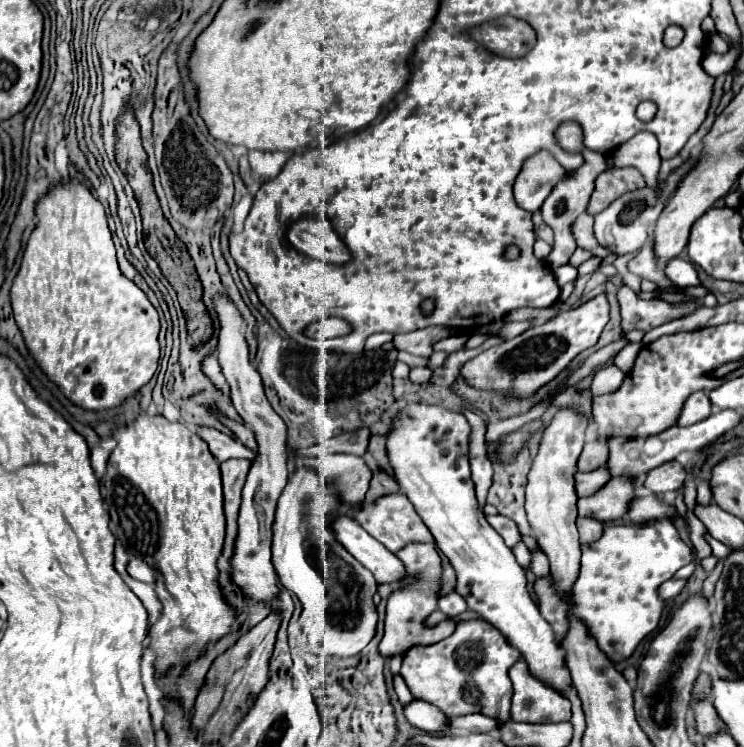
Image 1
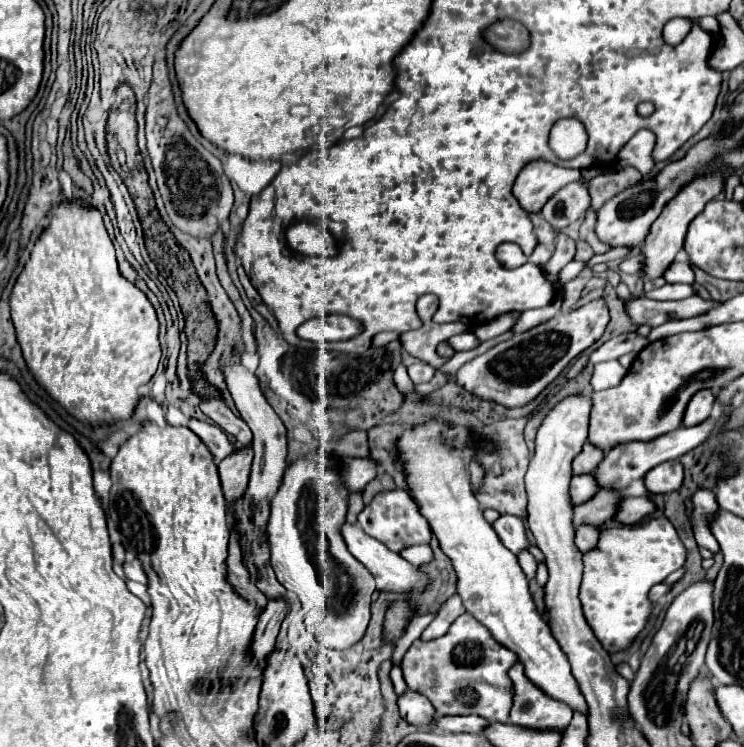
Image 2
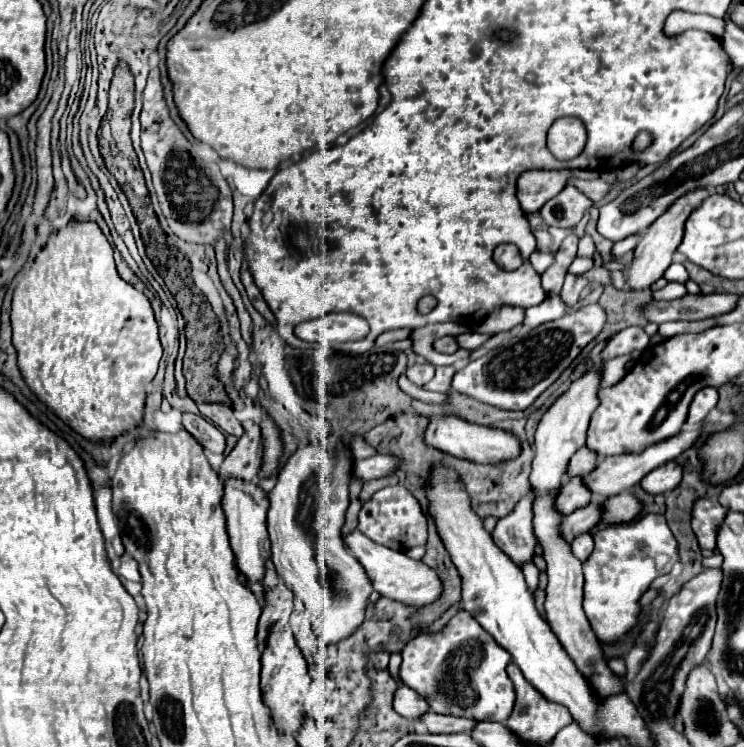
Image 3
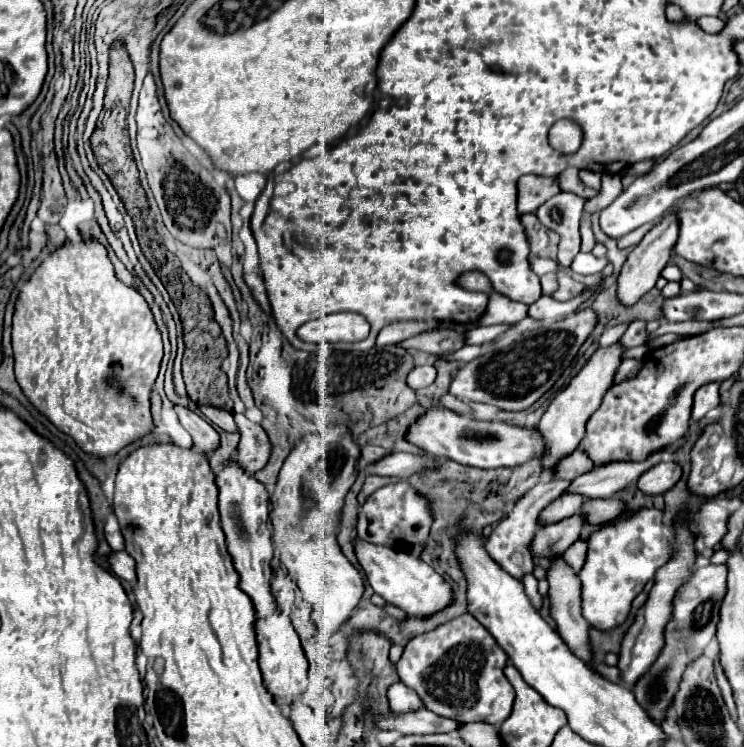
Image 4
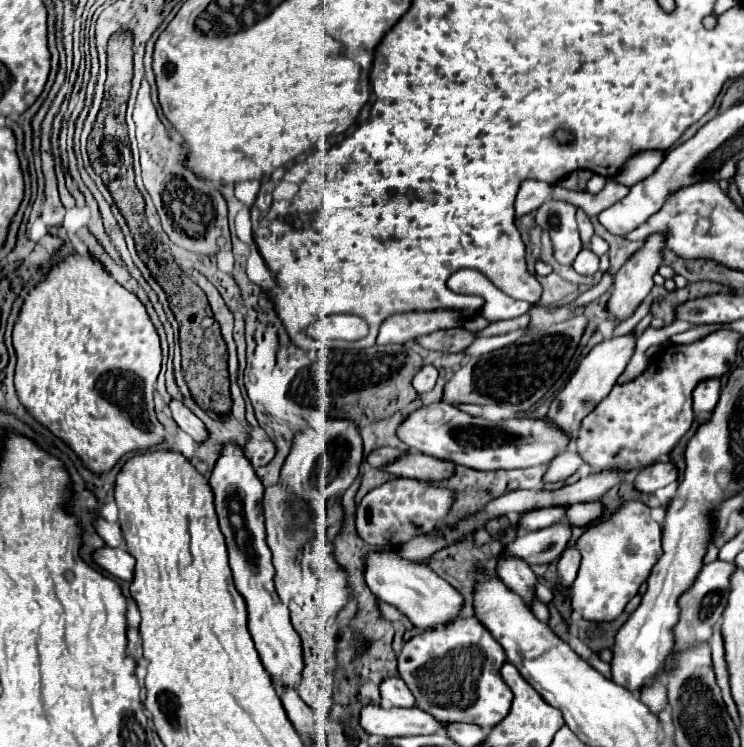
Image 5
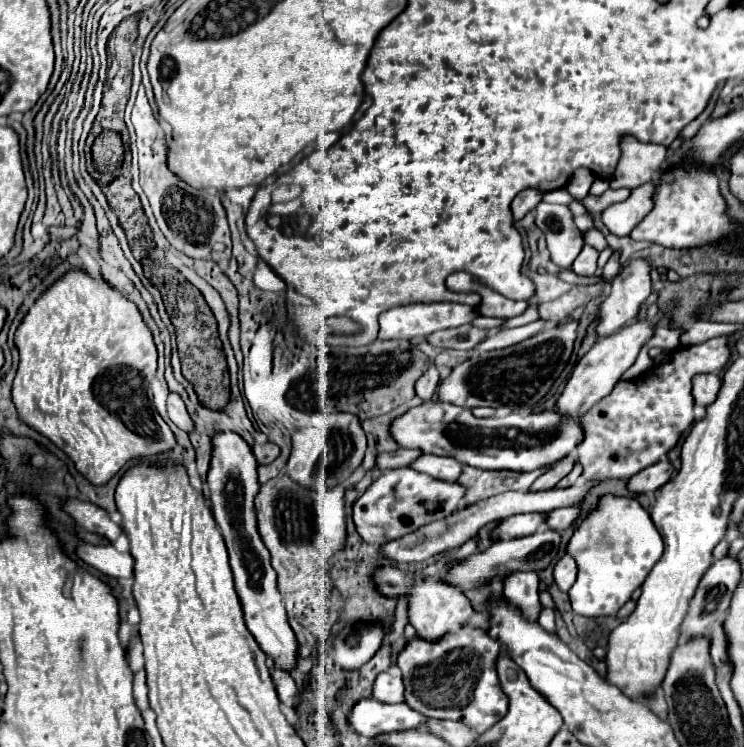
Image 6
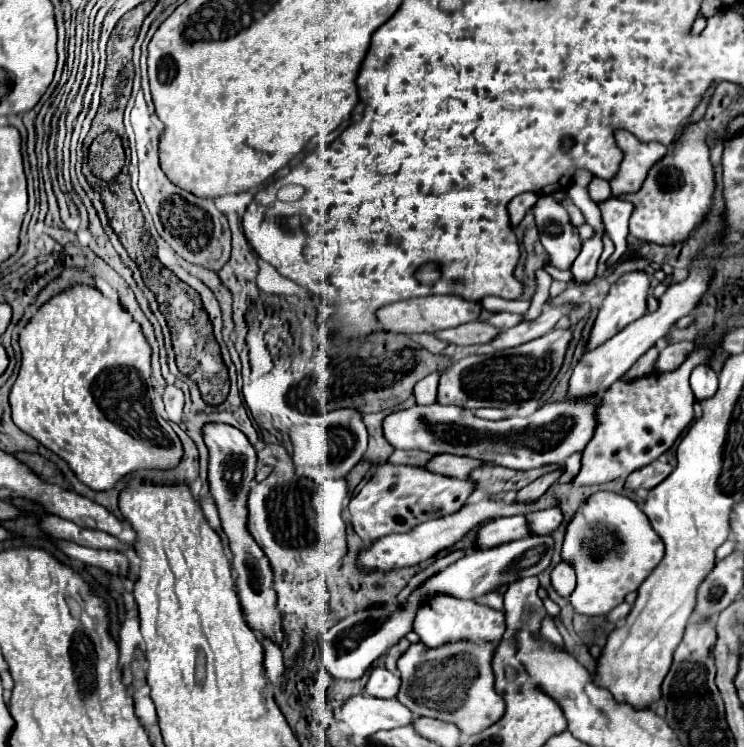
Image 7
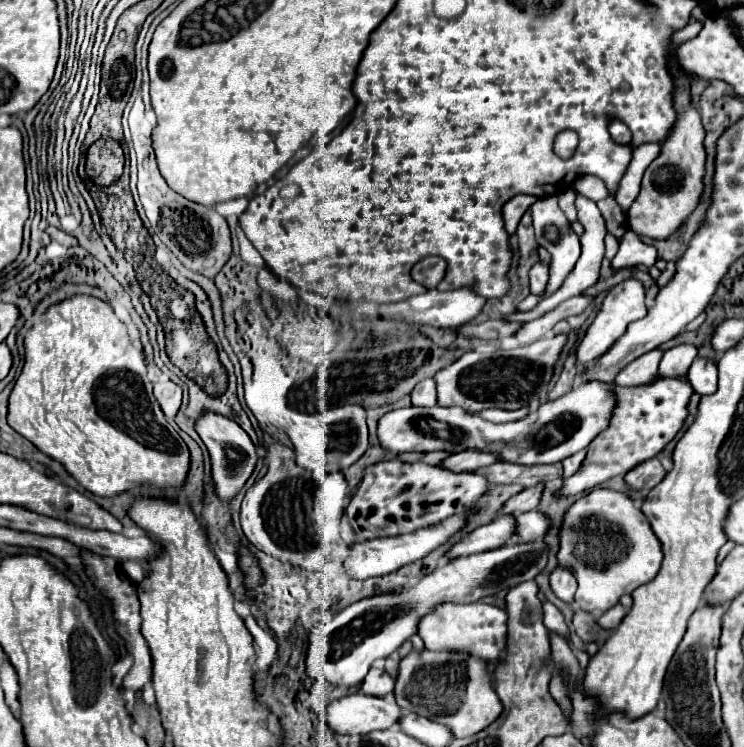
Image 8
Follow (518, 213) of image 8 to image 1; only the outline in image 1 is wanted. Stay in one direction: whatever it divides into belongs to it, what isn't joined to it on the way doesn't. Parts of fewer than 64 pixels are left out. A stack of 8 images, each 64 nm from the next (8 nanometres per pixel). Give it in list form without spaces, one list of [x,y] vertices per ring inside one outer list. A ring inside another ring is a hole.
[[[540,150],[530,156],[514,184],[514,198],[518,206],[528,212],[540,210],[550,190],[556,186],[556,182],[562,180],[562,176],[564,168],[548,150]]]

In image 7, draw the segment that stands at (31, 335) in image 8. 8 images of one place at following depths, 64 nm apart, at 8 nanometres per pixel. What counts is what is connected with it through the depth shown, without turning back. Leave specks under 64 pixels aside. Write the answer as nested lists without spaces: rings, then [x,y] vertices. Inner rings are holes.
[[[74,284],[74,286],[58,292],[56,296],[52,296],[48,302],[44,302],[36,310],[36,314],[30,318],[30,322],[20,332],[18,342],[20,342],[20,350],[22,350],[22,366],[20,366],[18,378],[16,378],[16,382],[12,386],[12,392],[10,392],[12,420],[26,434],[34,436],[40,444],[44,444],[46,448],[56,452],[60,458],[64,458],[70,464],[70,468],[74,470],[74,474],[78,476],[80,482],[84,482],[92,490],[108,490],[108,488],[114,488],[114,482],[118,482],[120,478],[124,478],[128,474],[134,474],[134,472],[140,472],[140,470],[146,470],[146,468],[172,468],[180,462],[182,444],[180,444],[176,432],[172,430],[168,420],[158,416],[152,408],[152,396],[154,396],[152,384],[150,384],[152,348],[150,348],[150,344],[148,344],[148,340],[142,332],[142,326],[132,318],[132,314],[122,304],[110,300],[100,290],[96,290],[88,284]]]

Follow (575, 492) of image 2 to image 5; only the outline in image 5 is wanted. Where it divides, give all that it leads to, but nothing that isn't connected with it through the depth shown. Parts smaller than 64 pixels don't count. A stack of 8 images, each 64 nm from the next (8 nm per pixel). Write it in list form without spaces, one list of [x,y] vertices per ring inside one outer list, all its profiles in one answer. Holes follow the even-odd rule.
[[[548,506],[548,508],[538,508],[532,510],[524,516],[518,518],[518,526],[524,530],[540,530],[546,528],[550,524],[556,524],[560,520],[564,520],[568,506]]]

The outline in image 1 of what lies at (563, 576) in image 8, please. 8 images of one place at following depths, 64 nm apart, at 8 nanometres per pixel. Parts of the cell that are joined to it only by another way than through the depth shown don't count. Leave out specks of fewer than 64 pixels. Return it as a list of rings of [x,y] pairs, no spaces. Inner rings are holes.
[[[578,518],[578,532],[580,532],[580,542],[588,544],[594,542],[602,536],[602,528],[604,524],[600,520],[594,518]]]

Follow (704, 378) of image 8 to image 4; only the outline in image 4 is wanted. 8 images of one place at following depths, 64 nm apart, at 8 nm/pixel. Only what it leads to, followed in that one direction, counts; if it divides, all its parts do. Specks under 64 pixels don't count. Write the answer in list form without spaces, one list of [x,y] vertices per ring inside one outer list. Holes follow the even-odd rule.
[[[706,384],[698,388],[694,394],[694,404],[692,404],[692,420],[700,420],[708,410],[716,408],[720,404],[718,396],[718,384]]]

